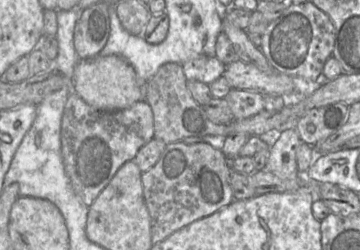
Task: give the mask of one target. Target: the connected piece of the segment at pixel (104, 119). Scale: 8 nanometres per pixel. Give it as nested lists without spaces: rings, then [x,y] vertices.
[[[72,91],[64,107],[60,139],[65,172],[74,192],[90,206],[118,169],[133,160],[139,149],[153,138],[153,112],[144,99],[126,109],[99,111]]]

